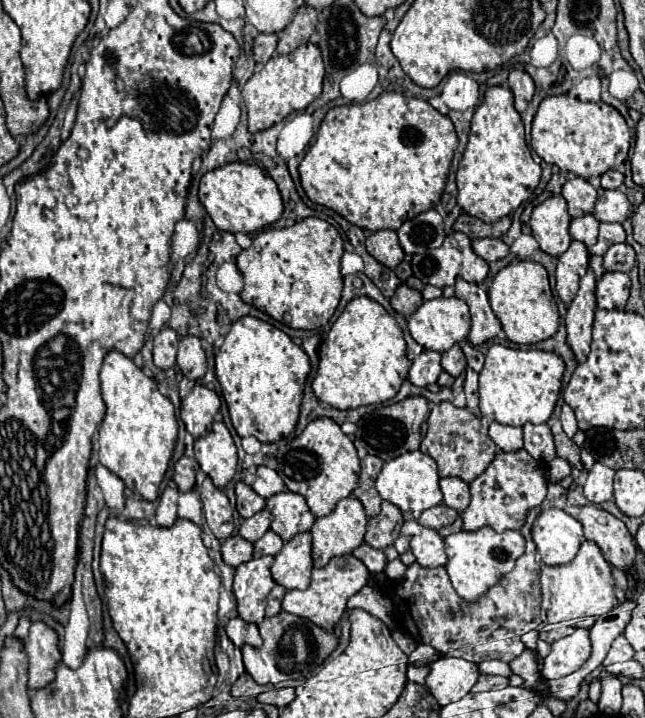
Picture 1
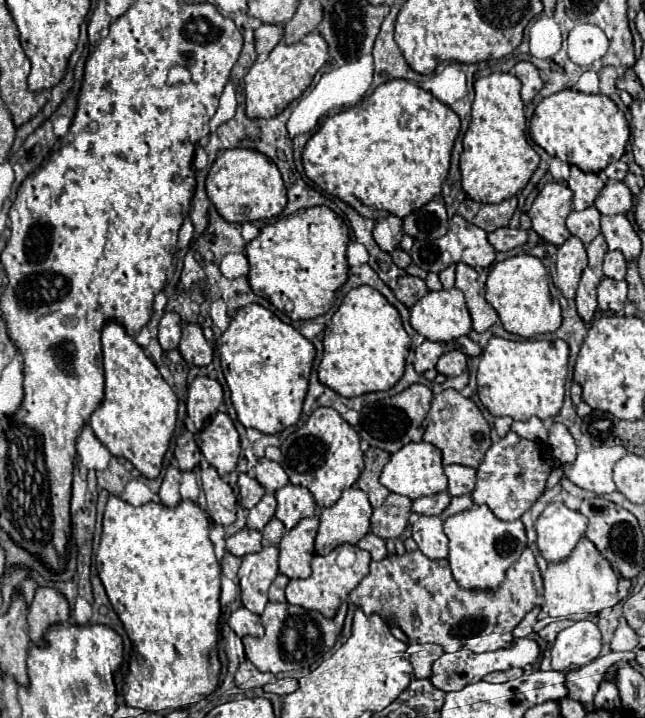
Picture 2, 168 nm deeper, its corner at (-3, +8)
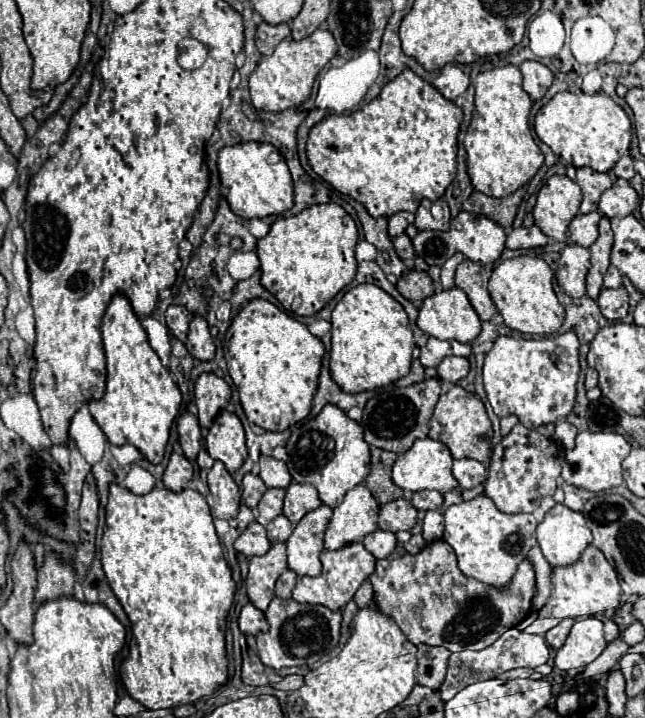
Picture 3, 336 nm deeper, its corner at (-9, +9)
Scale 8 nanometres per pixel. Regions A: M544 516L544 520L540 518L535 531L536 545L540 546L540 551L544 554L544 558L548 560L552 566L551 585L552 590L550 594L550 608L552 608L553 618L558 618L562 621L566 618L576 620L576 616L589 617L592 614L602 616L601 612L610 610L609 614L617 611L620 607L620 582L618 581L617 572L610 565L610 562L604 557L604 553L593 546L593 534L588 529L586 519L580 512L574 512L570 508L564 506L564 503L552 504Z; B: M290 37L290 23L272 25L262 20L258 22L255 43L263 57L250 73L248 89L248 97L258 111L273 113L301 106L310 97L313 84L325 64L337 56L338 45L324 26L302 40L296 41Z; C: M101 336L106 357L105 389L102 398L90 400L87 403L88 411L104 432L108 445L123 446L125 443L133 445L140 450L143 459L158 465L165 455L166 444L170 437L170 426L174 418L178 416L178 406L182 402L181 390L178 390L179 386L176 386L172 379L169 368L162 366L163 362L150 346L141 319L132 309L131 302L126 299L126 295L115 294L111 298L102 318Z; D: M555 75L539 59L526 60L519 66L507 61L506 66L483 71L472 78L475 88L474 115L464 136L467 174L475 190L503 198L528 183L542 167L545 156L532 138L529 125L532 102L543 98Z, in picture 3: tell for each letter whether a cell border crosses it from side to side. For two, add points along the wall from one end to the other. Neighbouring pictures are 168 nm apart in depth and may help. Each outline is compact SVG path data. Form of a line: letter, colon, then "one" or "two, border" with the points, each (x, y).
A: two, border (591, 544), (570, 565), (552, 568)
B: two, border (289, 38), (285, 38), (269, 55), (263, 56)
C: one
D: two, border (519, 66), (523, 90), (533, 100)

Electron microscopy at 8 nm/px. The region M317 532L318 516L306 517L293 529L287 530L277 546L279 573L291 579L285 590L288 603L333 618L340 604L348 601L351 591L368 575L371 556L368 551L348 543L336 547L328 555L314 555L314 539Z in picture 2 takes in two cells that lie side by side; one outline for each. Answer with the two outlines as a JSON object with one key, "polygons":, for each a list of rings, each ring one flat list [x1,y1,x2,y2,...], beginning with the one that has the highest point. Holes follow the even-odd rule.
{"polygons":[[[318,516,306,517,287,530,278,547,279,573,290,579,310,577,314,558,314,539,318,532]],[[348,543,336,547,328,555,314,555,310,577,291,579,286,585,286,600,297,607,318,611,324,617,333,618,340,604,348,601,351,591,368,575,370,563,371,556,368,551]]]}

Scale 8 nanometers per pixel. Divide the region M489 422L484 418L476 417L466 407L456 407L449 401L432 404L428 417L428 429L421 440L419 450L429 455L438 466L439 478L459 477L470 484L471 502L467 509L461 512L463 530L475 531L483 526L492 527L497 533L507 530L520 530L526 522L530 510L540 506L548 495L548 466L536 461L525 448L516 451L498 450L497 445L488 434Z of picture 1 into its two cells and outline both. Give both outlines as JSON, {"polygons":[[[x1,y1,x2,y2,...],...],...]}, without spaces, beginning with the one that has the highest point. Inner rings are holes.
{"polygons":[[[449,401,432,404,428,417,428,429,421,440,419,450,429,455,438,466,439,478,459,477,470,484,495,458,498,447,488,434,489,422,476,417,466,407,456,407]],[[518,448,516,451,498,450,493,461,487,469,470,483,471,502,467,509,461,512,463,530,475,531,483,526,492,527,497,533,507,530,520,530,526,522,530,510,540,506,541,502,548,495,548,466,536,461,529,455,525,448]]]}

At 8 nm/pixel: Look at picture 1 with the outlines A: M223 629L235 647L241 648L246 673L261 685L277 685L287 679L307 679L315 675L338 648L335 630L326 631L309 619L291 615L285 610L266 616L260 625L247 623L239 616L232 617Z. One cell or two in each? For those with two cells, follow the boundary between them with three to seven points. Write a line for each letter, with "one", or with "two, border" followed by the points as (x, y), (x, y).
A: two, border (258, 625), (261, 645), (254, 647), (243, 644), (240, 647)

